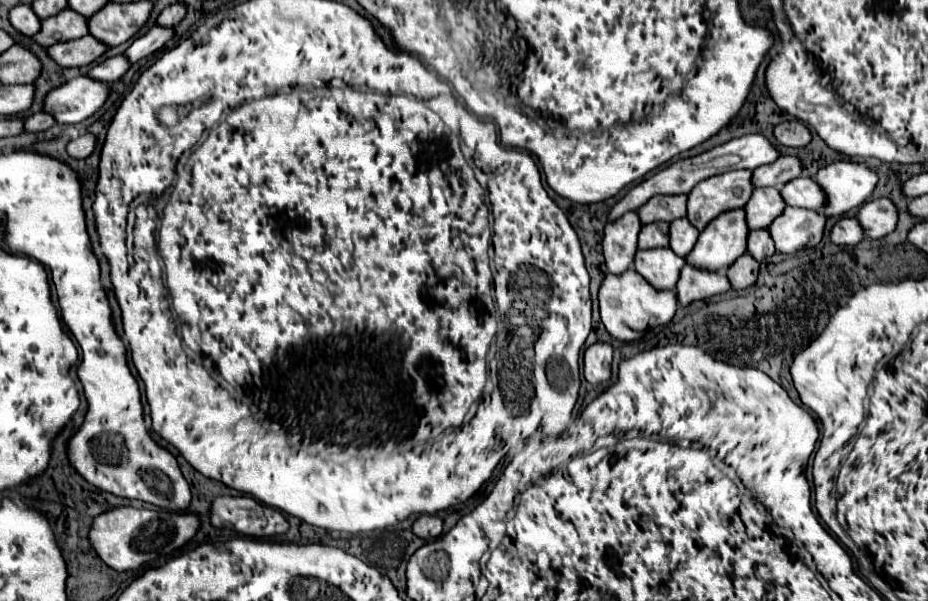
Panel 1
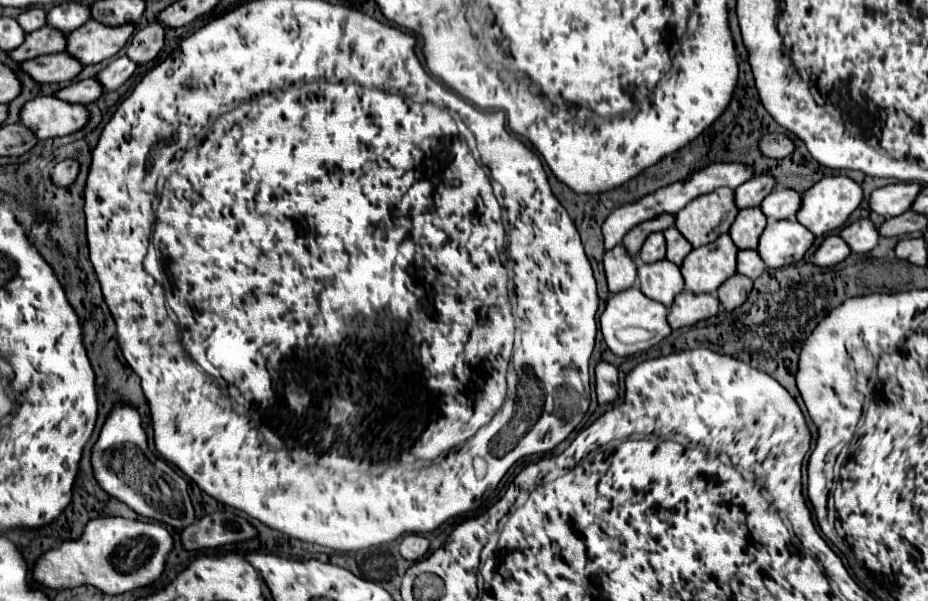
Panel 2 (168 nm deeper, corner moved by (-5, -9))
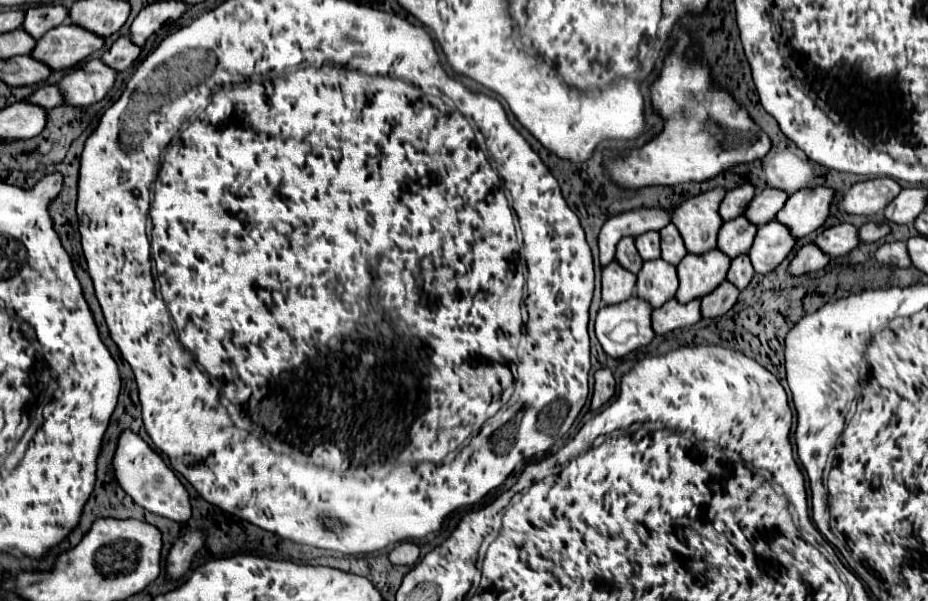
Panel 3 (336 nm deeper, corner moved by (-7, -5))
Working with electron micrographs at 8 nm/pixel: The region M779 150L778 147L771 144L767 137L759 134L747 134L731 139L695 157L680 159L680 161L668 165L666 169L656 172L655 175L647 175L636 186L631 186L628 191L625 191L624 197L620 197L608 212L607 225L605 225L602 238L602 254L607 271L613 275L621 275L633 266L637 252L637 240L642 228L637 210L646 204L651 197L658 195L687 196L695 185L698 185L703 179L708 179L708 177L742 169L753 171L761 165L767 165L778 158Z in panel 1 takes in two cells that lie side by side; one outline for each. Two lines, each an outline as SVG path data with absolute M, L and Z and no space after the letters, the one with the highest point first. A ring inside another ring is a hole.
M747 134L743 135L730 141L718 145L709 151L704 151L695 157L688 157L687 159L680 159L668 165L666 169L662 169L656 172L655 175L643 178L641 183L636 186L631 186L628 191L625 191L623 198L617 201L608 212L607 222L617 221L625 213L635 211L646 204L651 197L658 195L689 195L690 191L695 185L698 185L703 179L713 177L714 175L721 175L728 171L749 169L753 171L761 165L767 165L778 158L780 155L780 149L771 144L767 137L759 134Z
M635 211L625 213L617 221L607 222L602 238L602 254L608 272L621 275L633 266L641 228Z

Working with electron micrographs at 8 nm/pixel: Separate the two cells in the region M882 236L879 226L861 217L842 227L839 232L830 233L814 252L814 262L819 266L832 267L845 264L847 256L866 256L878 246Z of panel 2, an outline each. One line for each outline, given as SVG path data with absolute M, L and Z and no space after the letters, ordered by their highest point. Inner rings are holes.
M861 217L839 230L839 236L844 242L849 243L853 255L859 252L859 257L866 256L873 248L878 246L882 236L879 226L869 220Z
M839 232L830 233L814 252L814 262L819 266L832 267L845 264L843 260L853 256L849 243L844 242Z

